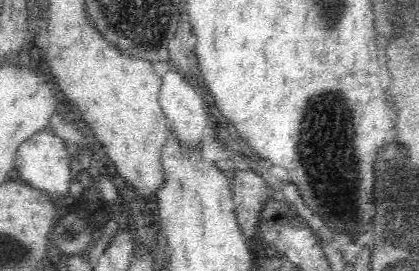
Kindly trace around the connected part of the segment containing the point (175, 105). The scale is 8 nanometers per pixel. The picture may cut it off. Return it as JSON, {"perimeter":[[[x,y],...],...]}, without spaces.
{"perimeter":[[[172,61],[170,65],[173,70],[166,72],[161,78],[160,105],[162,105],[162,110],[166,114],[168,123],[170,123],[170,130],[179,134],[179,138],[185,146],[189,146],[189,148],[202,146],[205,129],[212,124],[204,98],[200,95],[194,80],[188,78],[185,72],[181,71],[179,65]]]}

